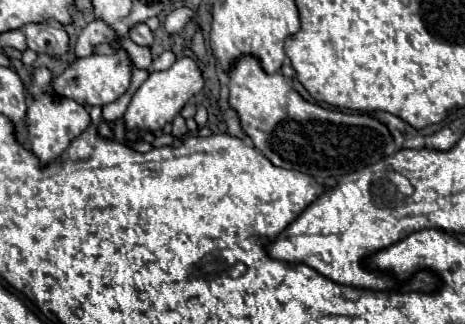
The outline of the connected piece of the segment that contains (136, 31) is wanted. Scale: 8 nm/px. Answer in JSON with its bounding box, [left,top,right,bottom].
[129,22,153,46]

